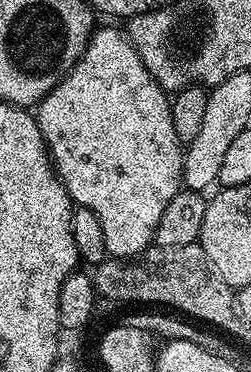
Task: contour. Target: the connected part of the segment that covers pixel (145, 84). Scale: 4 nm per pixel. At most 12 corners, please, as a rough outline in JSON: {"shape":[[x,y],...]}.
{"shape":[[100,26],[37,104],[108,256],[152,246],[181,190],[168,92]]}

